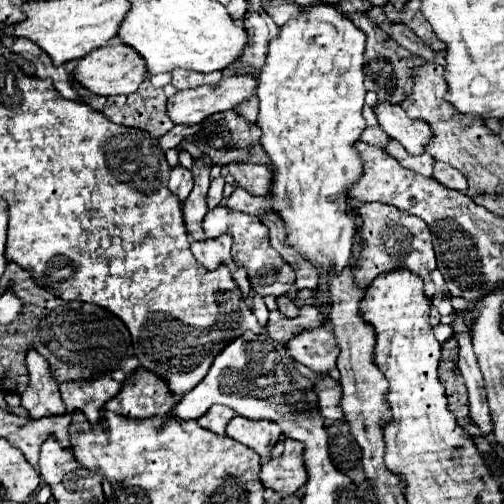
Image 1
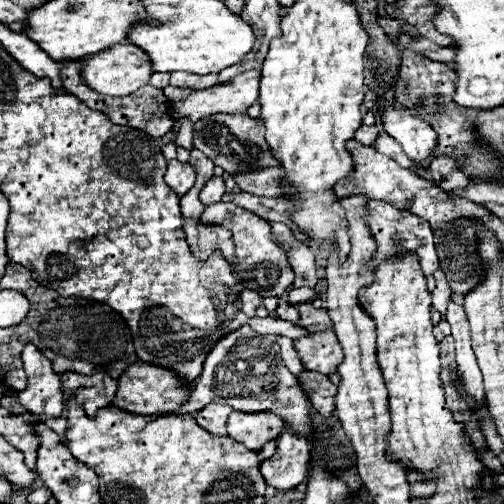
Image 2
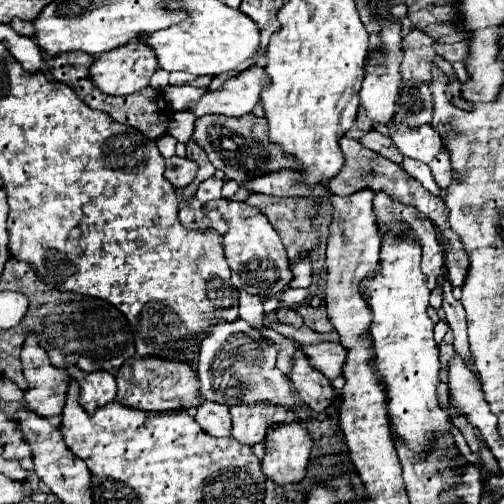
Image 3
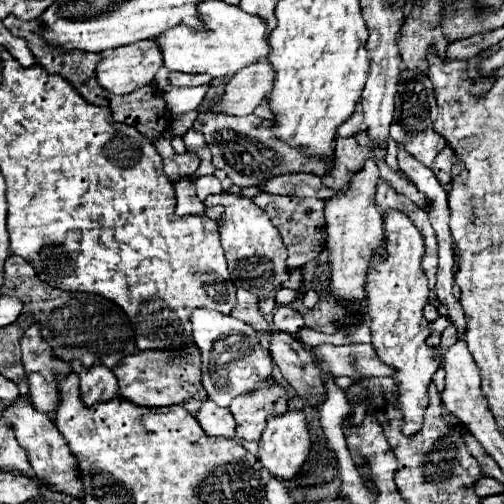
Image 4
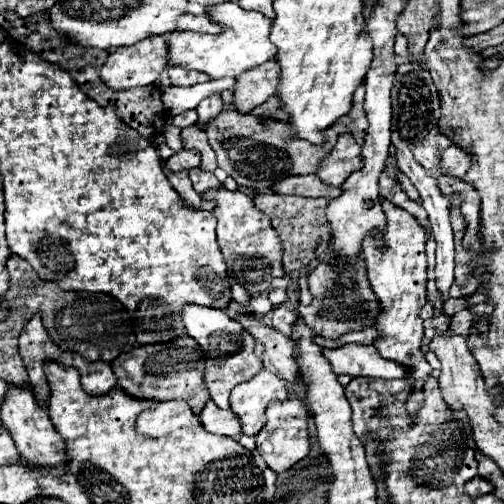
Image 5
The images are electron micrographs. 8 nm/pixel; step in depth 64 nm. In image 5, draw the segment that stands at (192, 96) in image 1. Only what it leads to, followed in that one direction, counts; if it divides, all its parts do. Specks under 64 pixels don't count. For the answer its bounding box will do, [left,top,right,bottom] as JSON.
[232,60,280,114]

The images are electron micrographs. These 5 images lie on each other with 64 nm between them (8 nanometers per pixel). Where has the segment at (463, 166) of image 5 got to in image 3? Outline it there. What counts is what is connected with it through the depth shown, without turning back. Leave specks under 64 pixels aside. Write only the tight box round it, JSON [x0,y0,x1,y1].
[430,150,452,192]

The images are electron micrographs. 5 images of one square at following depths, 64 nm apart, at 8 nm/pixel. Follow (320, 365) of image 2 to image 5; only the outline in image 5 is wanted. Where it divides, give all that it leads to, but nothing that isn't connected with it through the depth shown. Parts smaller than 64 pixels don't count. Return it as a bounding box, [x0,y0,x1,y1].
[322,344,408,378]

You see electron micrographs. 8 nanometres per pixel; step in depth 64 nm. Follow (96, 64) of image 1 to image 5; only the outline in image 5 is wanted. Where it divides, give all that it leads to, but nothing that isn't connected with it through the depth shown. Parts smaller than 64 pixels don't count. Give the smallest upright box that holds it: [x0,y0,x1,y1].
[100,36,168,92]

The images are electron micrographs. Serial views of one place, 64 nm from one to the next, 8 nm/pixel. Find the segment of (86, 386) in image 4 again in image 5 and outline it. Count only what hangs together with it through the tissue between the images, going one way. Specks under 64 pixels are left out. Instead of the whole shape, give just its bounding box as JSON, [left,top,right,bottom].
[74,356,116,396]

